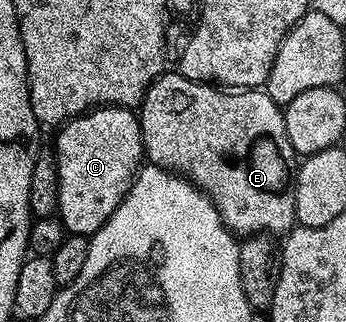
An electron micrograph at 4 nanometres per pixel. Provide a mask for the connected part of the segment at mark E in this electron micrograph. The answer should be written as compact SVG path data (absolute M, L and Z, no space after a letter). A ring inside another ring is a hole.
M163 73L146 91L137 112L142 150L155 167L172 171L190 180L207 195L220 213L222 224L235 236L249 237L263 233L278 237L295 226L296 152L288 141L283 108L262 89L226 90L217 85L197 83L180 73Z

